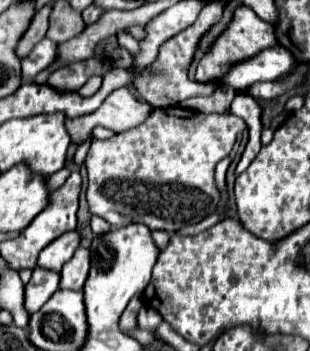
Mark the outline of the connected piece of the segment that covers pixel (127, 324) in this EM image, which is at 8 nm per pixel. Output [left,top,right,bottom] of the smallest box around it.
[119,295,141,333]

